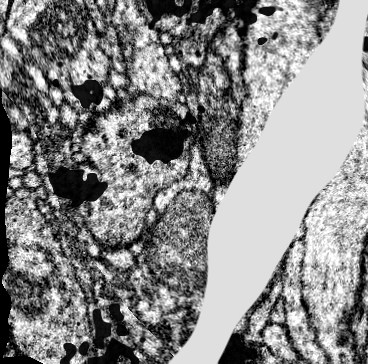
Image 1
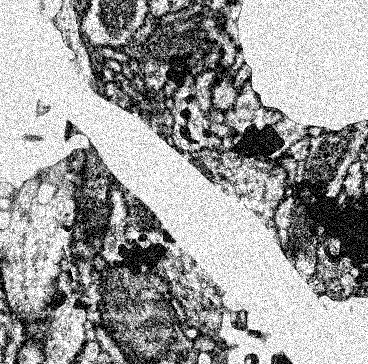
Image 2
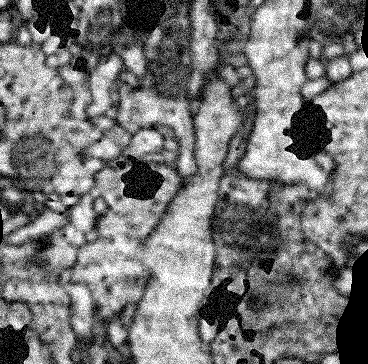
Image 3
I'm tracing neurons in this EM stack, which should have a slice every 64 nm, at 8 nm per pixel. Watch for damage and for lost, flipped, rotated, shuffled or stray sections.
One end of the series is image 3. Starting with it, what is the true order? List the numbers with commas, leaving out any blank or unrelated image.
3, 2, 1

